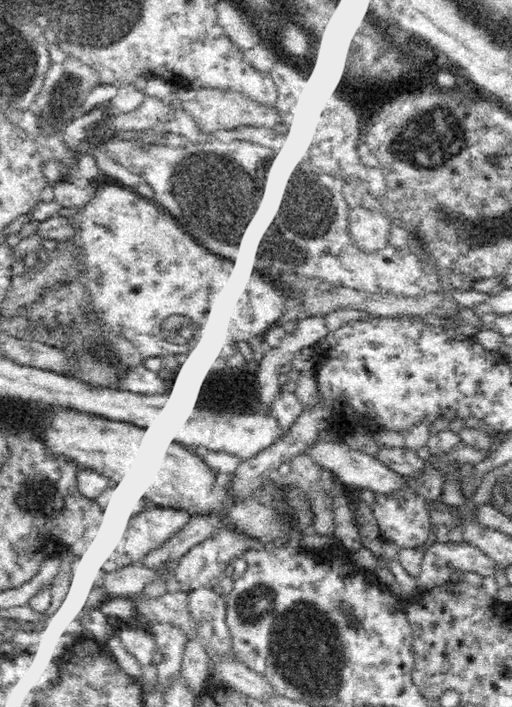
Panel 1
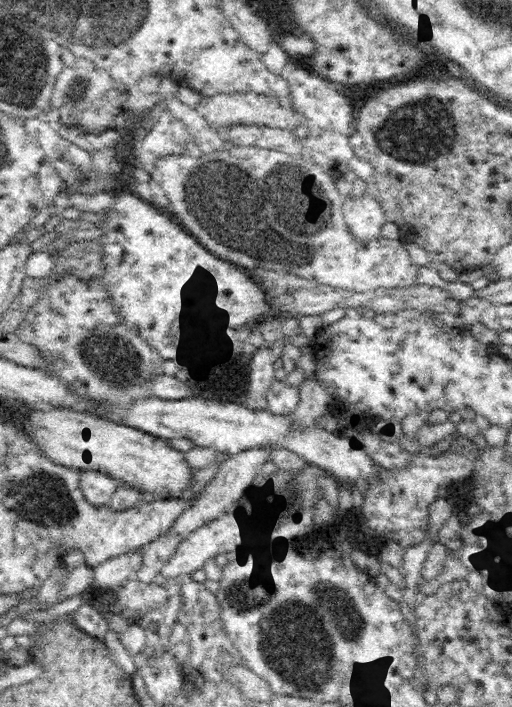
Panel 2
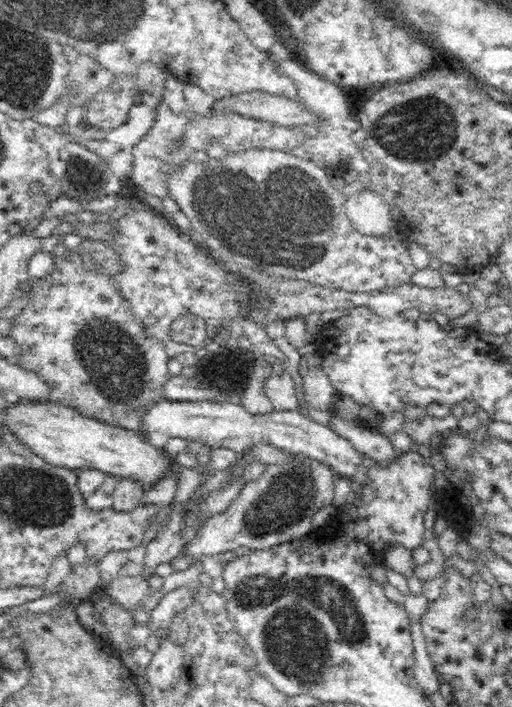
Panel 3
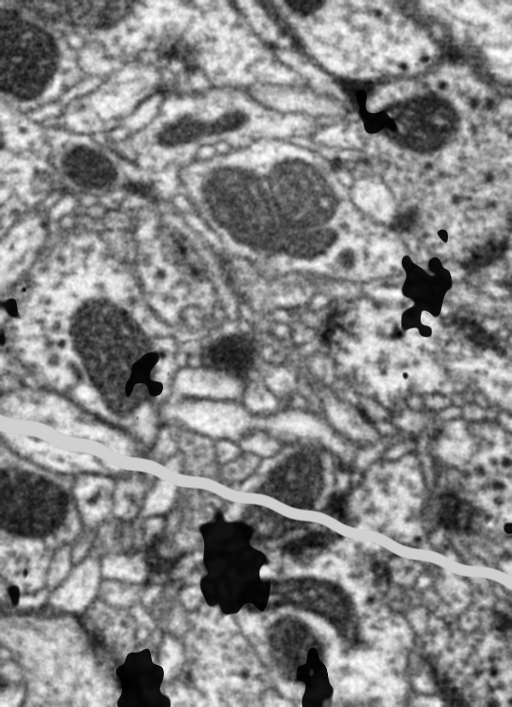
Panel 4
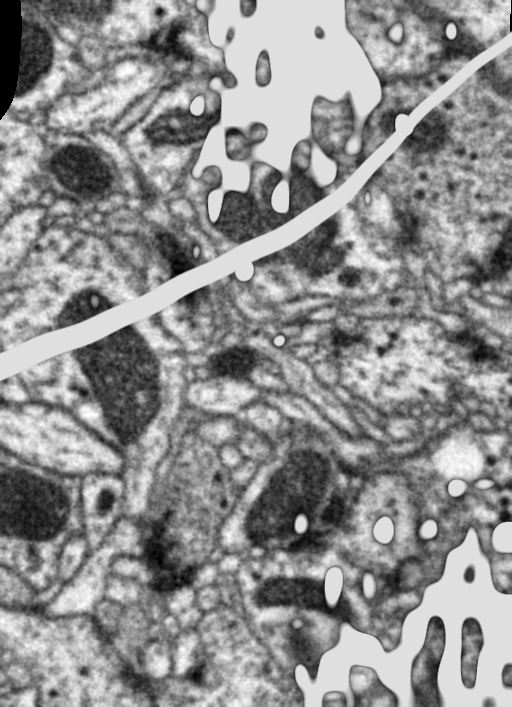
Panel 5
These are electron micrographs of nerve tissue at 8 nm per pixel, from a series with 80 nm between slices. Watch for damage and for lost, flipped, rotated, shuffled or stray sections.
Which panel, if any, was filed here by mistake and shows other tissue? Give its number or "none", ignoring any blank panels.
none

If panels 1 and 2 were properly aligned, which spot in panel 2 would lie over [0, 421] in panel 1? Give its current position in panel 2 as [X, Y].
[7, 425]

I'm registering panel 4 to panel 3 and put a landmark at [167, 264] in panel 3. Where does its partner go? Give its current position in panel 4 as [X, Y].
[170, 253]

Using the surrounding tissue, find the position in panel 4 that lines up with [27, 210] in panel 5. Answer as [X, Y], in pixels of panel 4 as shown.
[36, 208]

